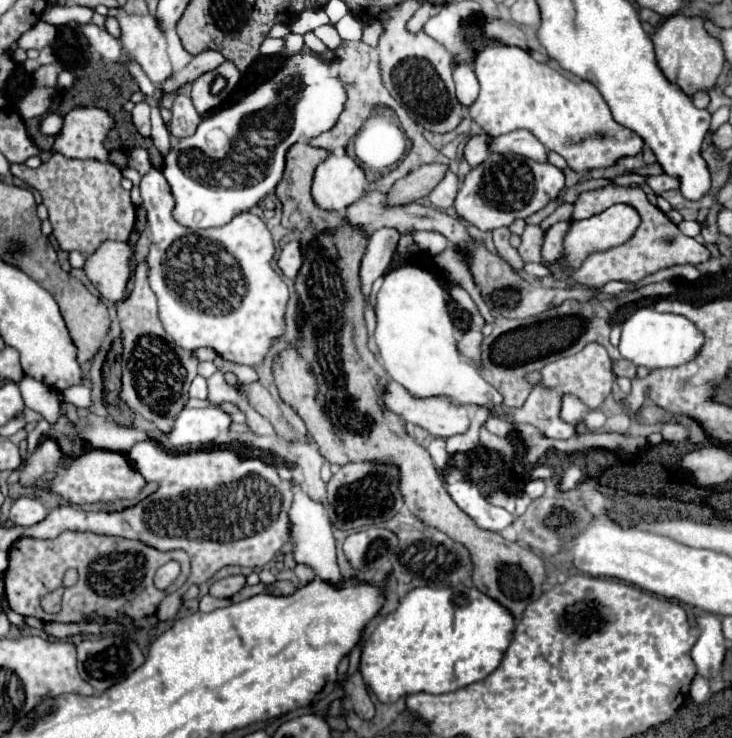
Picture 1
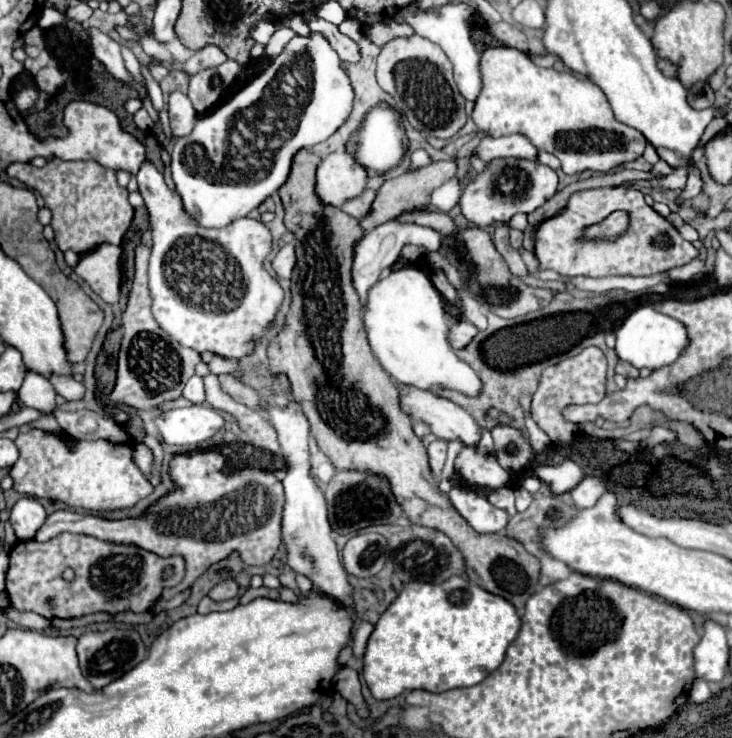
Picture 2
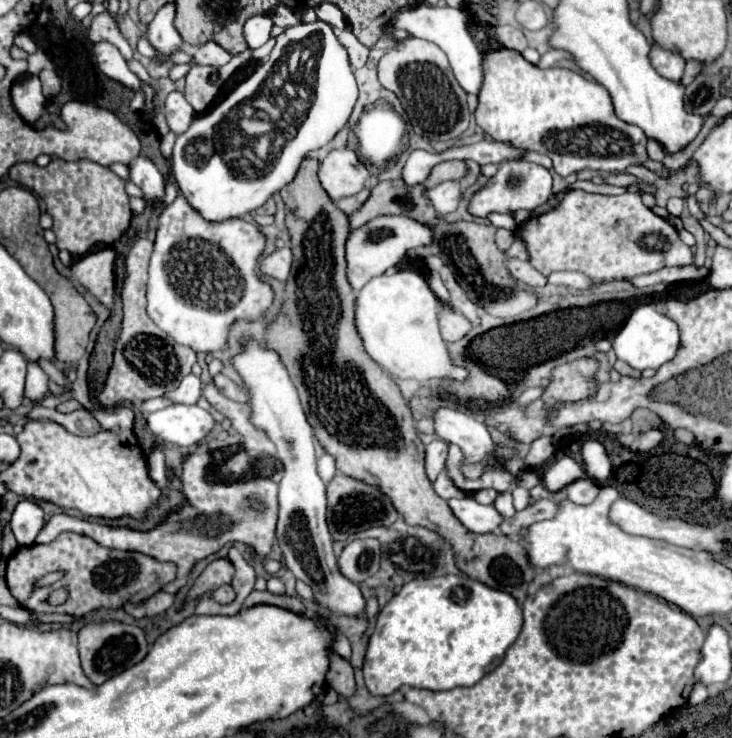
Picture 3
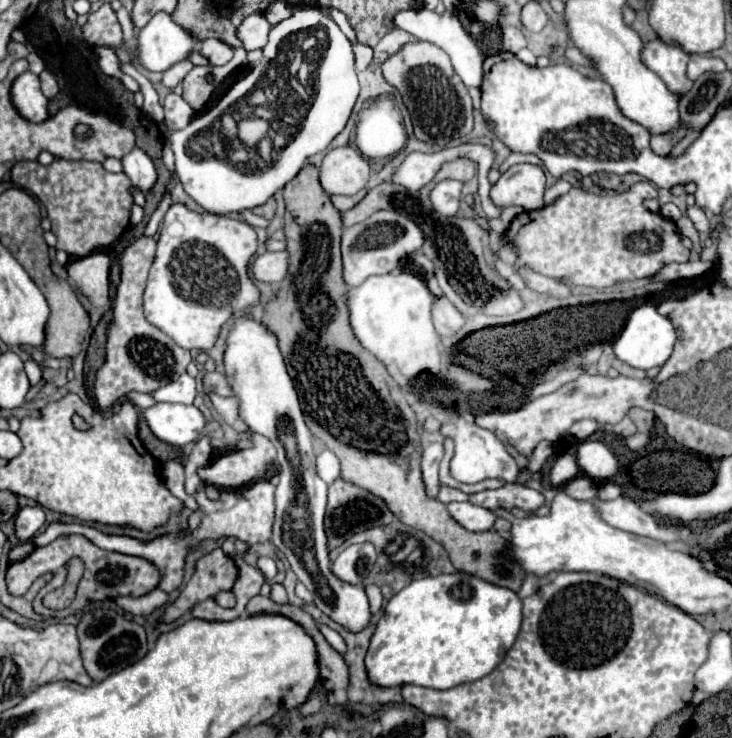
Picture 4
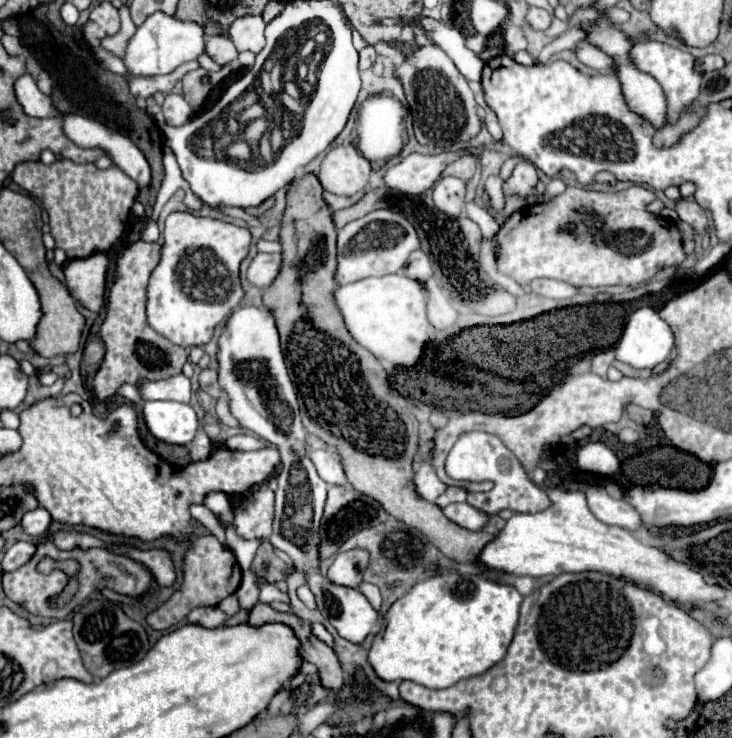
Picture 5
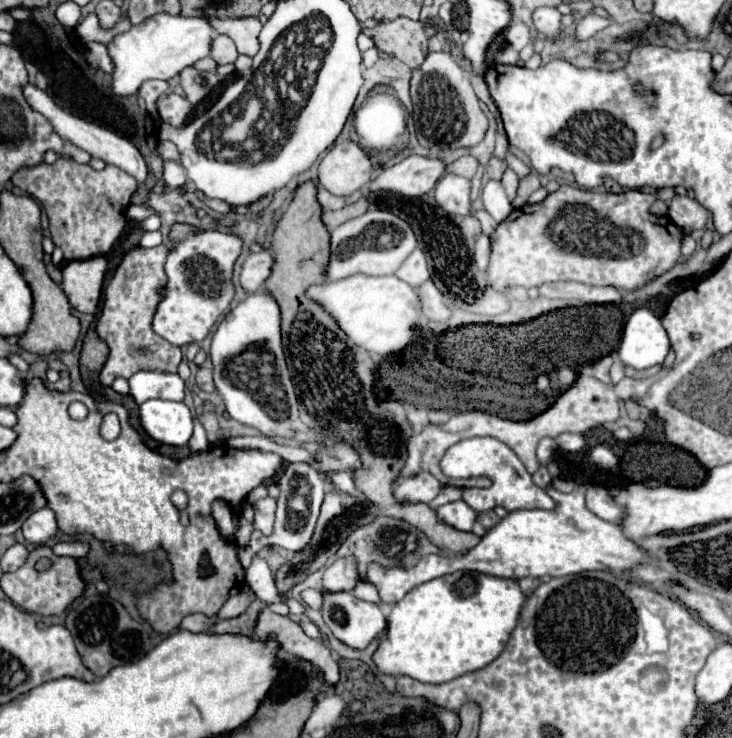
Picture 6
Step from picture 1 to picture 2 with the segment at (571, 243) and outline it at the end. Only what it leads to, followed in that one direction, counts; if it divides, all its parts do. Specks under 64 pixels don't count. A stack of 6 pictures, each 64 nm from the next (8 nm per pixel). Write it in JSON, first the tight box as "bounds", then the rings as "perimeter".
{"bounds":[588,212,628,240],"perimeter":[[[614,212],[604,224],[600,224],[600,228],[592,228],[588,236],[608,236],[608,240],[612,240],[612,236],[620,236],[624,228],[628,228],[628,216],[624,216],[624,212]]]}

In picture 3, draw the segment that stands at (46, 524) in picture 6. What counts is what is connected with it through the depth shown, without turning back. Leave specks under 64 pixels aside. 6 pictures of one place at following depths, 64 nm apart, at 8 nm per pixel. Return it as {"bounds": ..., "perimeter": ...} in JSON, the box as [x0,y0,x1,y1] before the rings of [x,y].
{"bounds":[10,500,44,546],"perimeter":[[[22,500],[10,520],[10,528],[18,540],[18,546],[32,546],[36,534],[44,526],[44,512],[32,500]]]}

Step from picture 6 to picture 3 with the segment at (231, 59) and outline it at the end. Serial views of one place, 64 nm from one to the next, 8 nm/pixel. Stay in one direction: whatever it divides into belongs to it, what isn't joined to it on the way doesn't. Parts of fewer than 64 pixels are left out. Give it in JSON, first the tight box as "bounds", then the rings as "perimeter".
{"bounds":[194,42,232,66],"perimeter":[[[206,42],[198,46],[194,54],[194,64],[210,64],[210,66],[224,66],[232,58],[230,52],[226,52],[216,42]]]}

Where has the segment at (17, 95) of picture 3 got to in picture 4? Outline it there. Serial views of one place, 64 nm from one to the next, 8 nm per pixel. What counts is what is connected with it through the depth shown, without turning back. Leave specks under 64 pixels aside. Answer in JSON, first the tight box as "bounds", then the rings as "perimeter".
{"bounds":[12,72,48,122],"perimeter":[[[24,72],[12,84],[12,102],[16,110],[30,122],[48,118],[48,98],[40,90],[40,80],[32,72]]]}

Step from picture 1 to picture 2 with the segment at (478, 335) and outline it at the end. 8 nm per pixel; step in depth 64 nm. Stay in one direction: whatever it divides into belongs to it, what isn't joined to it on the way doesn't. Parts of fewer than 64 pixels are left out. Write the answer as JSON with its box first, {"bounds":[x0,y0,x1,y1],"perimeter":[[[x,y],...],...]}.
{"bounds":[448,320,476,348],"perimeter":[[[456,320],[452,326],[450,326],[450,332],[448,332],[448,342],[452,348],[464,348],[472,336],[476,334],[476,326],[472,326],[470,322],[466,320]]]}

